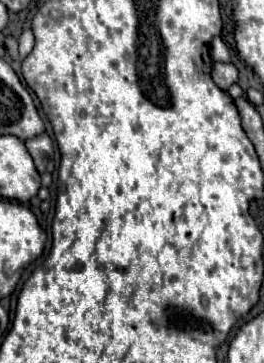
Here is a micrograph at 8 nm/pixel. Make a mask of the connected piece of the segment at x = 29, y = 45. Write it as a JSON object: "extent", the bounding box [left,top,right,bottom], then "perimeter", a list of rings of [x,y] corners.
{"extent":[19,29,33,59],"perimeter":[[[25,29],[19,37],[19,55],[21,59],[25,59],[33,49],[33,31],[31,29]]]}

